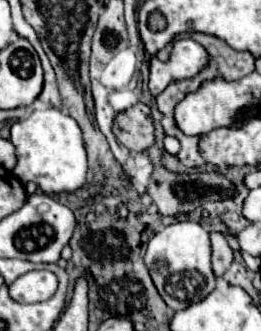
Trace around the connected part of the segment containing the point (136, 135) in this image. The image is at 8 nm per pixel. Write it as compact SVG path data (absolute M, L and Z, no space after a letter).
M136 103L134 107L120 113L114 121L116 139L130 151L146 151L154 145L154 125L150 107Z

